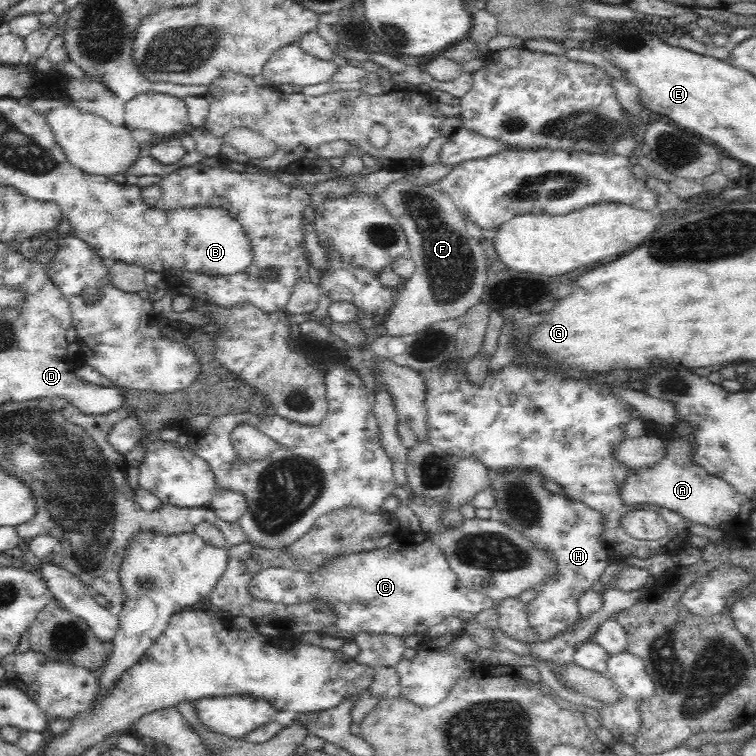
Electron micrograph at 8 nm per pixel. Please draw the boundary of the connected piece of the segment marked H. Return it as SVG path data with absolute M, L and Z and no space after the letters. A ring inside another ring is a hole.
M512 465L492 470L488 484L498 520L546 553L553 562L553 569L535 590L536 596L526 603L527 621L537 643L548 642L581 621L578 600L592 591L610 563L608 548L602 540L606 515L566 495L553 493L544 485L546 481L536 469Z

